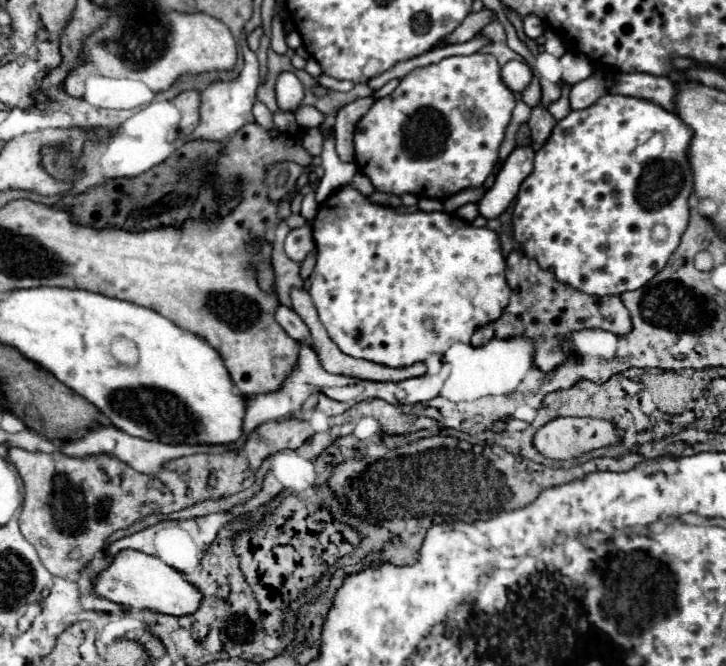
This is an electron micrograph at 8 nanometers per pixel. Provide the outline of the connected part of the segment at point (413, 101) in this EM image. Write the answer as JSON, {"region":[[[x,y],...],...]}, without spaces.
{"region":[[[474,53],[446,57],[436,65],[414,69],[386,97],[378,99],[358,121],[354,133],[356,165],[372,181],[376,191],[390,195],[412,193],[416,197],[446,199],[470,187],[482,187],[498,161],[498,149],[512,119],[516,99],[500,79],[494,55]]]}

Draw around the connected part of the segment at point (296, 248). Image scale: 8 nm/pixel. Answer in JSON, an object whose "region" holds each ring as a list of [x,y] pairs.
{"region":[[[298,227],[298,229],[292,229],[286,237],[286,255],[292,259],[292,261],[304,261],[306,255],[314,249],[314,237],[312,237],[312,229],[310,227]]]}

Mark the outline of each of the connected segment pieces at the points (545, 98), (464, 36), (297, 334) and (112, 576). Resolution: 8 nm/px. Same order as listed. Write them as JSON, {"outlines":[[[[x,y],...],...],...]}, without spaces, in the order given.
{"outlines":[[[[540,77],[540,85],[542,85],[542,105],[544,107],[548,107],[550,103],[560,99],[560,87],[556,83],[550,83]]],[[[482,9],[482,11],[478,11],[478,13],[470,13],[450,35],[446,35],[446,37],[438,43],[438,47],[470,41],[492,17],[494,17],[494,13],[492,13],[490,9]]],[[[280,303],[276,307],[276,321],[296,341],[306,341],[310,337],[308,327],[302,323],[302,319],[296,315],[296,311],[292,307],[286,307],[286,305]]],[[[124,549],[114,555],[112,563],[104,571],[100,571],[98,577],[94,579],[94,591],[96,595],[124,607],[148,609],[154,613],[178,617],[194,613],[202,603],[202,593],[194,585],[190,585],[180,571],[166,565],[158,557],[134,549]]]]}

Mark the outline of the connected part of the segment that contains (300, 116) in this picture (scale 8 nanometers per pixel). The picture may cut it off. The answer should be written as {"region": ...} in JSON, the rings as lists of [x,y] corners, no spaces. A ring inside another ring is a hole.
{"region":[[[306,105],[298,107],[294,115],[296,115],[296,121],[300,127],[320,127],[324,121],[322,113],[318,113],[314,107],[306,107]]]}

